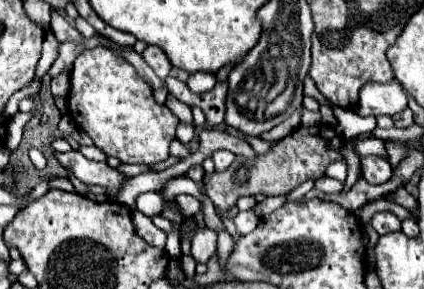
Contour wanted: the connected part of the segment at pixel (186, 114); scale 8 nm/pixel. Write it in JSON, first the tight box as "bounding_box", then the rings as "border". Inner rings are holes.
{"bounding_box":[166,92,192,124],"border":[[[168,92],[168,98],[166,98],[166,106],[172,110],[172,114],[174,114],[176,118],[180,118],[182,122],[192,124],[192,112],[190,112],[190,106],[182,104],[180,100],[176,100],[170,92]]]}

